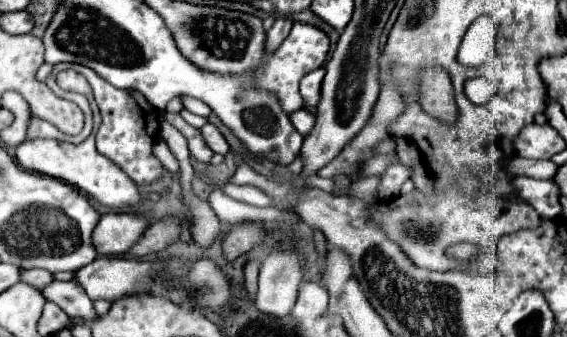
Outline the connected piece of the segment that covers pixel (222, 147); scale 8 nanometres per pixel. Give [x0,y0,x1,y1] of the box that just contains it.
[201,124,229,156]

